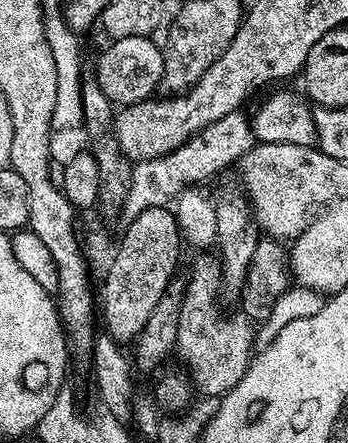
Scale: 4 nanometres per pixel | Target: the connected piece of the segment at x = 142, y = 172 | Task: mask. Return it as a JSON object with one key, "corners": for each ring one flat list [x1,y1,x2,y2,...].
{"corners":[[231,113,221,116,213,124,195,133,183,145,165,156,136,161,132,165,130,186,119,213,124,223,129,223,147,208,170,205,178,197,180,189,197,184,215,175,229,163,240,161,256,145,257,139,251,130,251,121,237,122]]}

